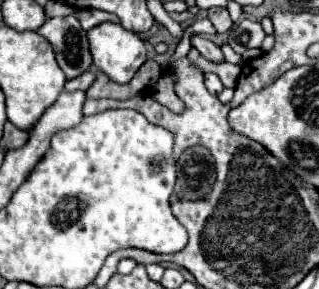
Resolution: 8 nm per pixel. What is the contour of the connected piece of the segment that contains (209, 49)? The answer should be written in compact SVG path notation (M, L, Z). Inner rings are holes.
M193 34L193 36L191 36L191 46L197 48L207 60L213 60L213 62L221 62L221 60L223 60L223 52L221 52L221 48L215 46L211 40L201 38L199 34Z

